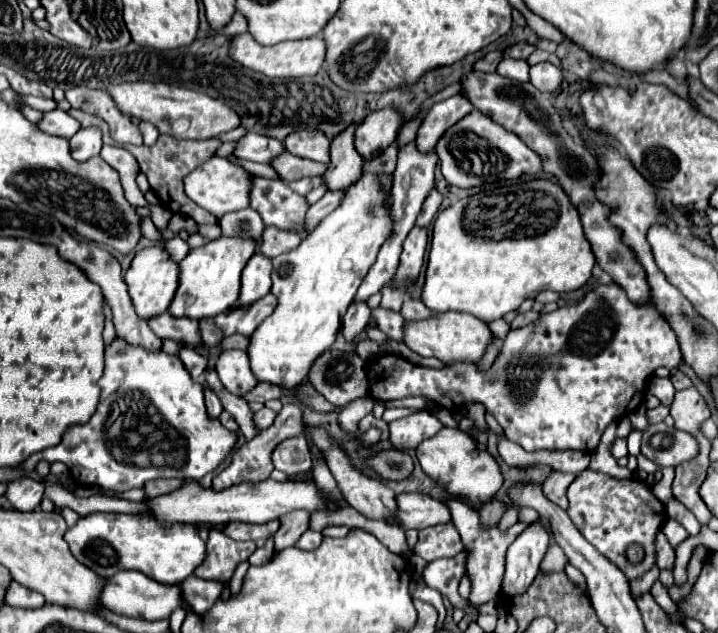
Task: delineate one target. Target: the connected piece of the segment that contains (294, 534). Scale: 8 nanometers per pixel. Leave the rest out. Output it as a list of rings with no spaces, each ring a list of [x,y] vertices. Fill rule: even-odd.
[[[296,509],[296,511],[290,511],[288,515],[282,515],[280,529],[274,535],[276,553],[286,547],[292,547],[308,527],[310,527],[310,511]]]

